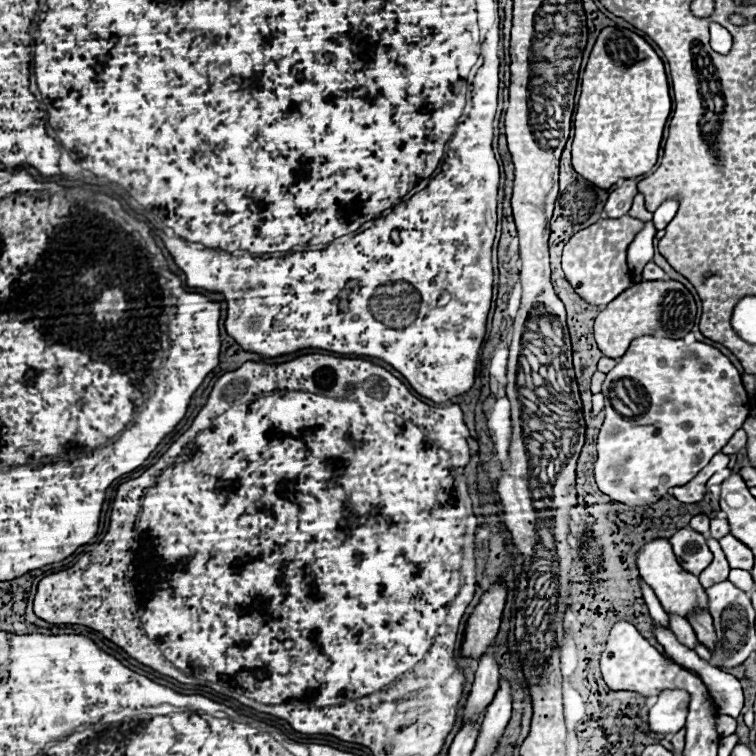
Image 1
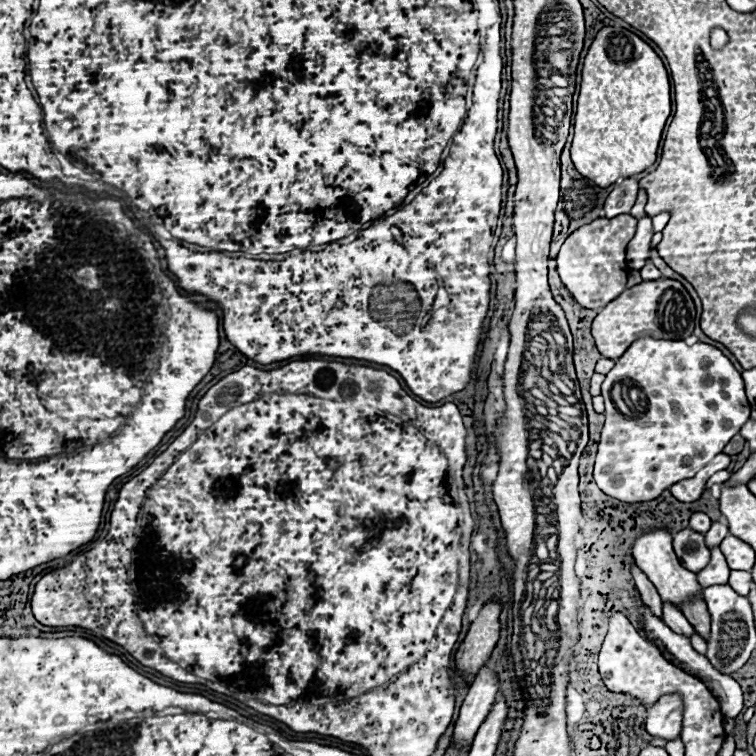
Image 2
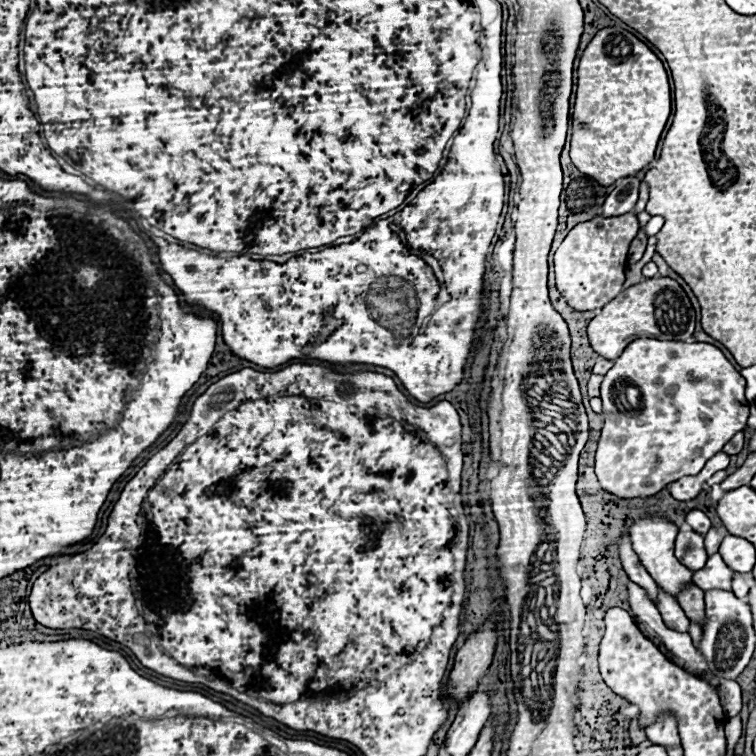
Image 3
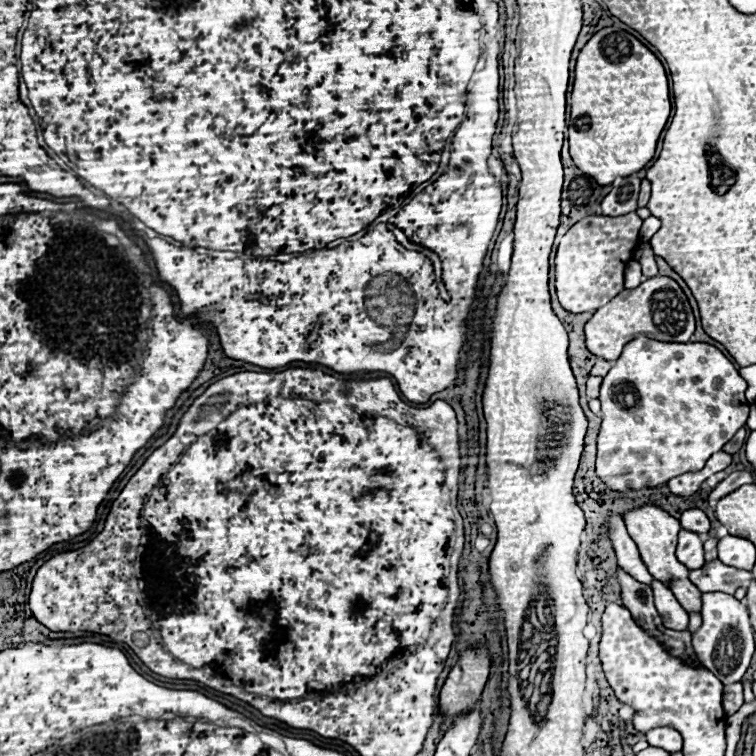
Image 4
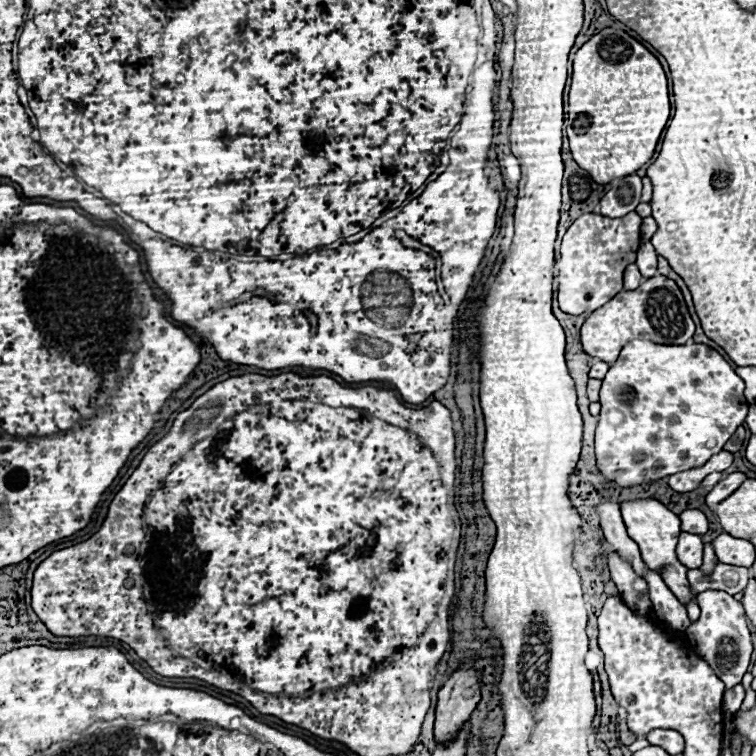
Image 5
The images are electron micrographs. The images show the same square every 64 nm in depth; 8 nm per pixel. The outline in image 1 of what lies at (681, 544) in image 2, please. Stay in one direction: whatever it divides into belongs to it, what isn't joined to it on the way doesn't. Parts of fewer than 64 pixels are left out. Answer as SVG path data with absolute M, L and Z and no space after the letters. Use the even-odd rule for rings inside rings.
M690 526L678 530L672 538L670 544L674 548L674 554L678 558L678 562L682 564L682 568L686 568L692 574L700 574L702 568L706 568L712 560L712 552L706 546L706 538L692 530Z

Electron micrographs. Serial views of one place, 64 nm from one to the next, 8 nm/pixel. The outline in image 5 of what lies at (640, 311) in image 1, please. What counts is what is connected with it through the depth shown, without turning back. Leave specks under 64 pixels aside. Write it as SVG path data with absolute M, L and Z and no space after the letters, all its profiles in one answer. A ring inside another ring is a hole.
M652 276L636 290L618 292L618 296L592 312L580 330L584 352L606 362L614 362L622 346L638 336L646 336L646 340L654 340L656 344L686 344L694 336L694 322L674 280Z

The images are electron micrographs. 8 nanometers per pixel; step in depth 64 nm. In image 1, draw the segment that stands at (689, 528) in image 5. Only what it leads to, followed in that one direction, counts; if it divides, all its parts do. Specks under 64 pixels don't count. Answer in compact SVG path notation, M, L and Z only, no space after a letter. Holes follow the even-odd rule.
M698 514L690 520L690 528L694 528L696 532L702 532L702 534L708 534L708 526L710 526L710 518L706 514Z

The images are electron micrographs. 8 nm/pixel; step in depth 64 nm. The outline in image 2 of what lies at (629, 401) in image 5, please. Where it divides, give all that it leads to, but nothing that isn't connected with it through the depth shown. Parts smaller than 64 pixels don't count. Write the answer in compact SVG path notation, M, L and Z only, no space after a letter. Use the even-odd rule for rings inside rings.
M634 340L630 348L616 360L616 366L606 374L606 380L602 384L602 396L606 404L606 424L598 442L594 480L604 494L620 502L648 502L658 498L672 484L692 478L716 454L724 450L730 438L738 434L750 418L750 404L744 396L744 380L740 372L718 348L704 342L686 346L684 340ZM626 378L640 386L648 398L648 408L640 418L628 418L620 414L610 398L612 386Z

